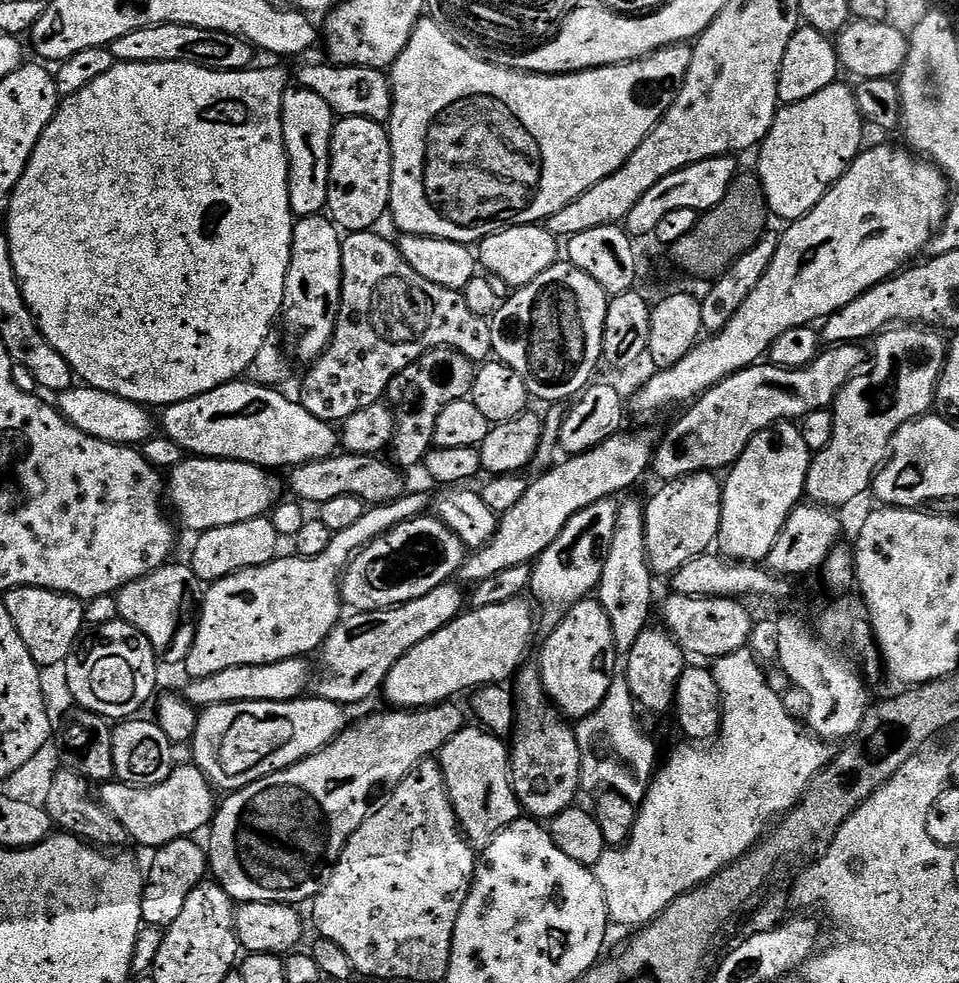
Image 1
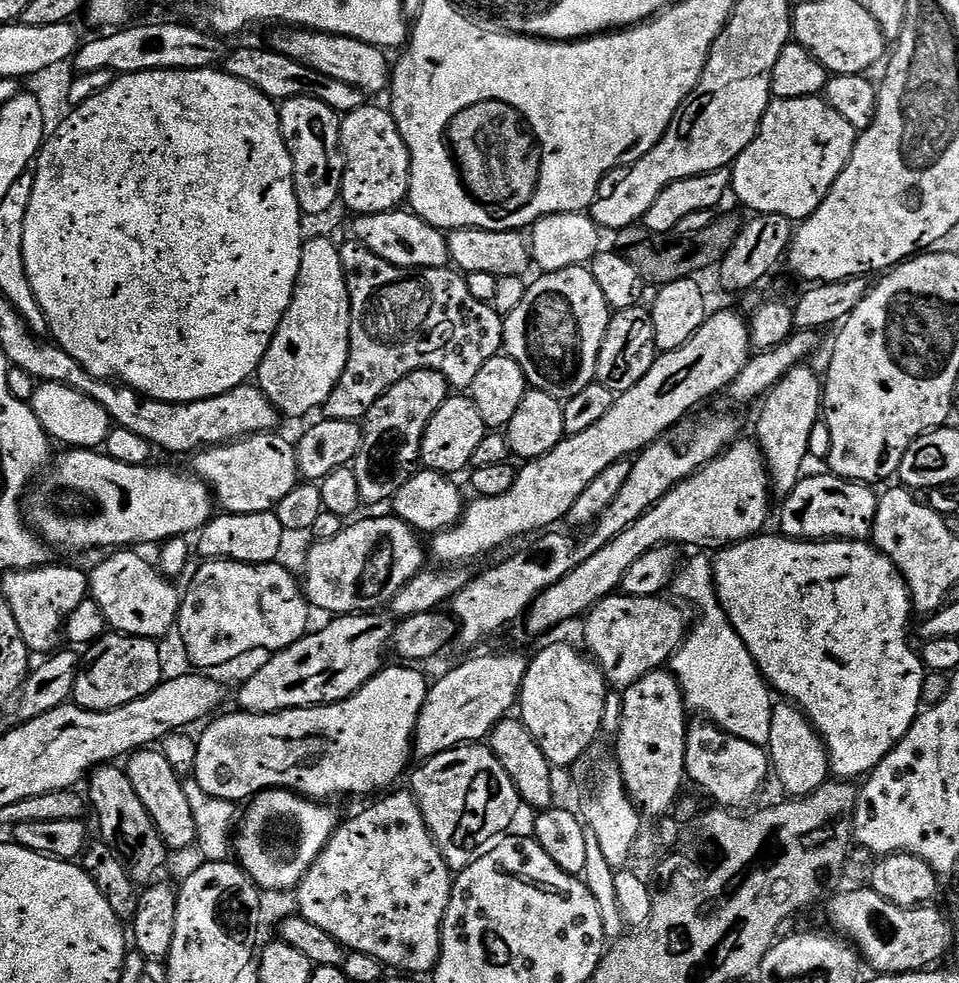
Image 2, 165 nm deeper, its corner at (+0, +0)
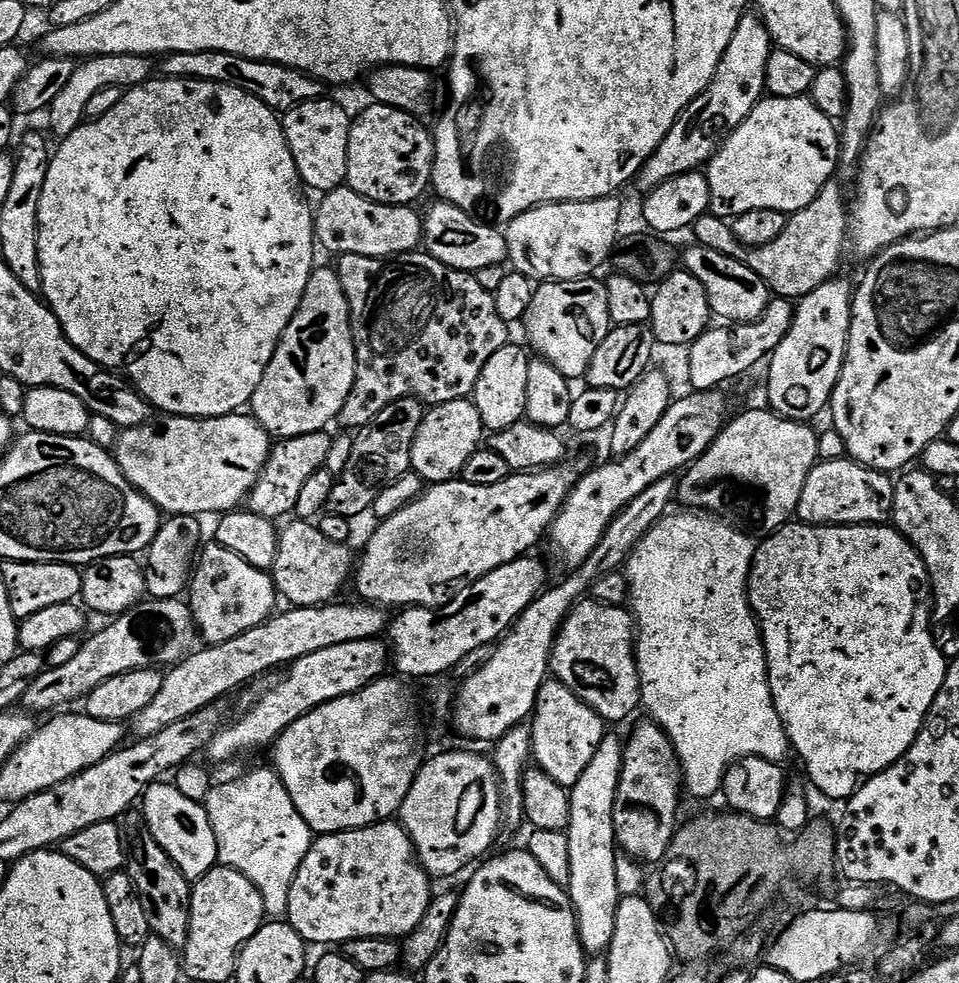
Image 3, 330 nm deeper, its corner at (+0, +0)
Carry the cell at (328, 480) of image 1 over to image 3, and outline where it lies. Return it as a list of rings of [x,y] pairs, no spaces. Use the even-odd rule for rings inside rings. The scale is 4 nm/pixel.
[[[167,414],[161,415],[159,418],[161,420],[152,418],[149,419],[147,424],[139,424],[133,428],[125,428],[121,431],[120,437],[116,439],[116,446],[114,449],[116,464],[122,470],[122,474],[128,481],[130,481],[143,496],[150,498],[150,502],[154,502],[161,513],[167,514],[169,517],[190,515],[199,518],[207,518],[206,516],[210,515],[211,512],[216,512],[215,514],[223,514],[239,509],[252,493],[254,482],[258,482],[258,478],[262,474],[262,470],[268,461],[268,455],[270,455],[273,450],[274,440],[273,437],[268,435],[268,431],[248,414],[219,416],[218,418],[210,418],[209,420],[202,420],[194,416],[169,416]]]

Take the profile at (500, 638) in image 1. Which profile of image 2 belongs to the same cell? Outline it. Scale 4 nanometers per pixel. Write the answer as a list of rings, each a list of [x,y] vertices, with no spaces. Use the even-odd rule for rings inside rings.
[[[752,438],[744,439],[737,439],[705,468],[698,469],[693,476],[671,488],[653,508],[646,510],[646,514],[634,522],[634,526],[622,530],[622,534],[606,542],[598,554],[541,592],[526,616],[529,630],[548,632],[575,616],[583,617],[596,604],[613,595],[620,588],[626,570],[630,570],[630,566],[650,550],[680,544],[689,544],[692,550],[719,550],[761,535],[774,501],[774,489],[759,443]]]

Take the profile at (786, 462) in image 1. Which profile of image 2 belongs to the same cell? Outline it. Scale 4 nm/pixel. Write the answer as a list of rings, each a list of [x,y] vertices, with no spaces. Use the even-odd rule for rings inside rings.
[[[808,366],[790,370],[790,374],[786,374],[786,378],[779,380],[772,391],[763,397],[760,406],[760,421],[756,424],[754,436],[764,454],[764,463],[768,465],[770,483],[775,495],[783,498],[788,496],[790,490],[794,490],[796,483],[801,480],[805,471],[804,460],[809,459],[810,430],[822,416],[821,377],[816,377]]]

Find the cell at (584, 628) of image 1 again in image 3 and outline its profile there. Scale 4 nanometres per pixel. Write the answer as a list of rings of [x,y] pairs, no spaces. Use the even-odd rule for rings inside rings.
[[[549,678],[538,690],[536,709],[530,717],[532,755],[535,767],[540,768],[554,782],[571,789],[578,782],[584,768],[598,751],[606,733],[606,721],[570,691],[562,681]]]

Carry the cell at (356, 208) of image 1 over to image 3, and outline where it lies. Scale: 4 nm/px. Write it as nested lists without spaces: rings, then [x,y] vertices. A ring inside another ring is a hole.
[[[375,102],[369,103],[369,108],[361,114],[360,117],[353,119],[351,121],[352,129],[348,135],[348,179],[346,181],[347,187],[353,188],[358,194],[362,194],[366,198],[370,198],[374,202],[379,204],[406,204],[409,206],[415,205],[416,199],[425,191],[429,191],[432,182],[432,167],[434,166],[434,158],[436,157],[436,141],[434,139],[433,133],[428,132],[423,128],[421,121],[415,116],[411,116],[409,112],[403,112],[397,108],[391,108],[385,104],[378,104]]]

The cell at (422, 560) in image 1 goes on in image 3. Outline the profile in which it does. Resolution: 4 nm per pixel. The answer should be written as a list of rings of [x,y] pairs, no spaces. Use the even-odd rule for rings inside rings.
[[[295,522],[288,524],[285,528],[279,529],[278,554],[274,558],[270,575],[272,581],[276,583],[276,591],[281,597],[284,596],[289,601],[289,605],[298,608],[317,608],[319,604],[327,604],[337,599],[336,591],[340,588],[340,583],[344,580],[344,575],[349,575],[354,564],[354,552],[352,556],[351,547],[348,544],[335,544],[326,538],[326,534],[320,532],[319,527],[312,522]]]

